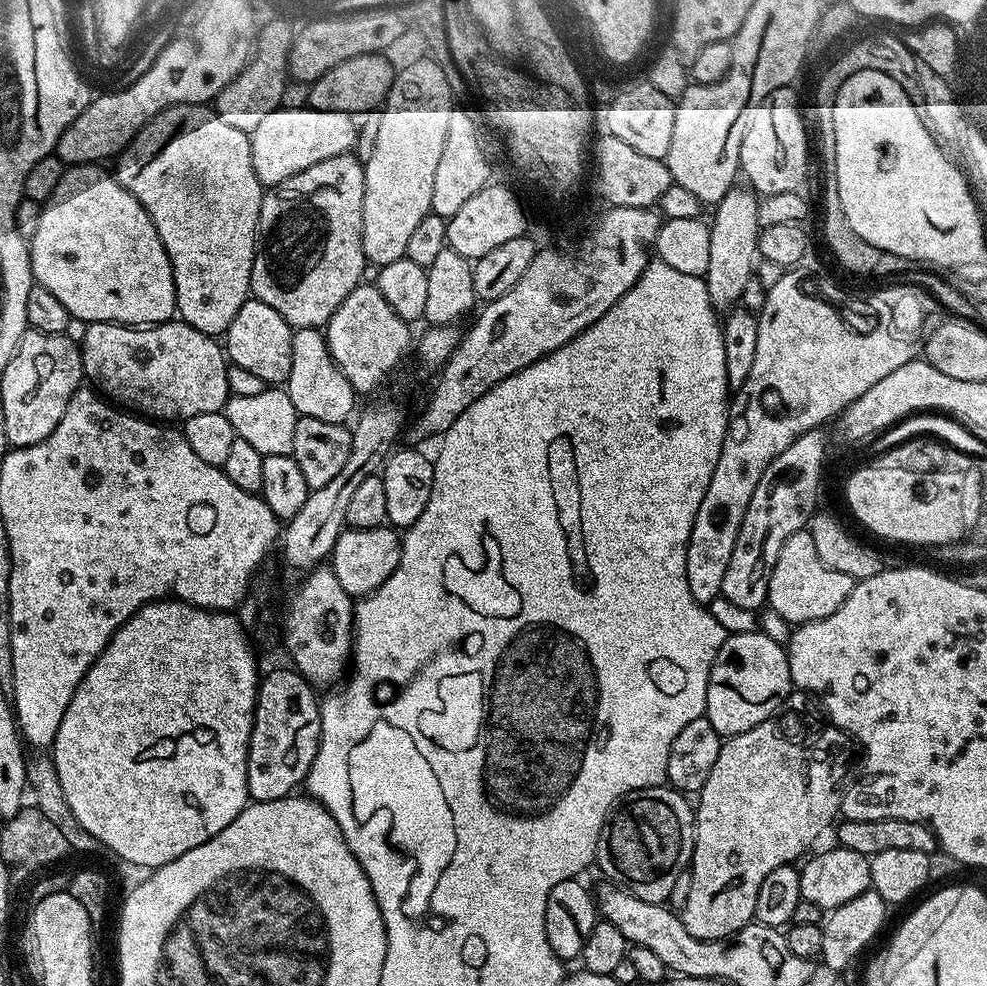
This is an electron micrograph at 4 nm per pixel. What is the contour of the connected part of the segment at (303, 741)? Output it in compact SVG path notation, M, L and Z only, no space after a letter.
M291 667L276 668L259 681L256 690L256 717L248 747L248 794L253 801L277 800L293 795L308 779L308 771L320 745L320 700L317 689Z

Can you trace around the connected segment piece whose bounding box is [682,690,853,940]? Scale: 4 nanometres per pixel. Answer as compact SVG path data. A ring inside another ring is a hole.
M799 690L793 691L792 695L785 698L780 710L770 718L766 718L766 722L758 722L758 726L754 726L737 736L729 736L721 743L718 759L714 761L714 770L710 770L710 778L706 778L706 782L698 794L697 800L700 801L695 801L694 804L696 845L692 851L690 865L692 881L690 882L690 898L686 898L686 906L682 909L682 919L686 930L690 930L690 934L694 934L694 938L699 940L725 940L728 936L733 936L738 930L745 928L747 924L753 923L756 914L756 903L758 902L758 890L762 886L762 882L766 882L766 878L771 872L778 870L778 866L783 864L795 865L809 851L807 848L828 827L828 831L833 827L834 821L841 815L844 807L846 781L849 779L848 771L852 768L851 743L853 744L853 741L848 733L843 732L835 724L826 722L826 716L821 705L815 699L810 698L809 693Z

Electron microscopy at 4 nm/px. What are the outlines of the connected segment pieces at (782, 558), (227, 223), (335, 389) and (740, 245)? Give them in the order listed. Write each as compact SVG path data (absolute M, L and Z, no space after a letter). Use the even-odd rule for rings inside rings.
M811 531L795 532L786 538L782 550L778 550L778 562L774 562L774 570L770 574L766 604L791 626L814 622L834 614L834 610L846 602L853 583L850 574L838 574L838 570L830 570L822 558L818 558Z
M176 104L158 113L115 157L114 163L116 180L138 198L146 214L152 216L158 238L162 238L162 246L172 263L179 319L213 338L227 333L230 322L234 322L234 314L238 314L250 298L260 211L266 191L258 174L254 174L249 133L222 122L211 107Z
M297 328L293 331L286 391L300 416L318 418L321 422L335 424L345 423L349 419L347 416L353 415L352 407L358 400L358 393L350 386L346 374L342 374L342 370L330 354L327 335L318 328Z
M734 186L726 193L720 203L715 205L716 212L710 219L710 266L706 266L706 274L702 277L708 287L710 302L717 313L724 314L740 304L742 294L746 290L746 282L757 275L756 260L760 256L760 233L758 222L758 206L760 200L752 190L743 192L740 186Z

